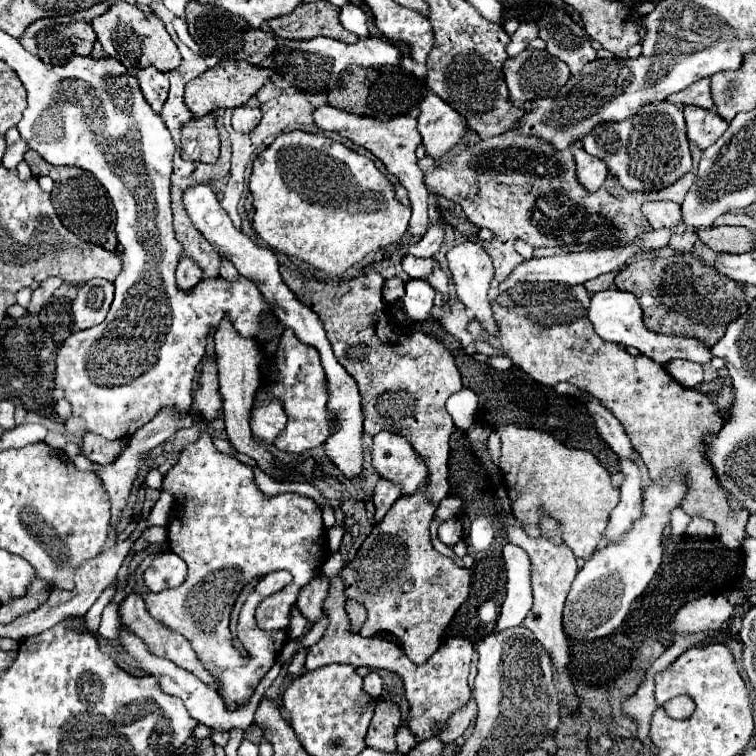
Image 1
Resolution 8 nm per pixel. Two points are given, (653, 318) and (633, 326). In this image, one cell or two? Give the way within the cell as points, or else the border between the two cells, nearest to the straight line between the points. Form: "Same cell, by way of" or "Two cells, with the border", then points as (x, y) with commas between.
Two cells, with the border (613, 288), (631, 292), (636, 297), (643, 312), (644, 324), (648, 330), (666, 336), (696, 339), (699, 340), (699, 343), (706, 345), (710, 349)

